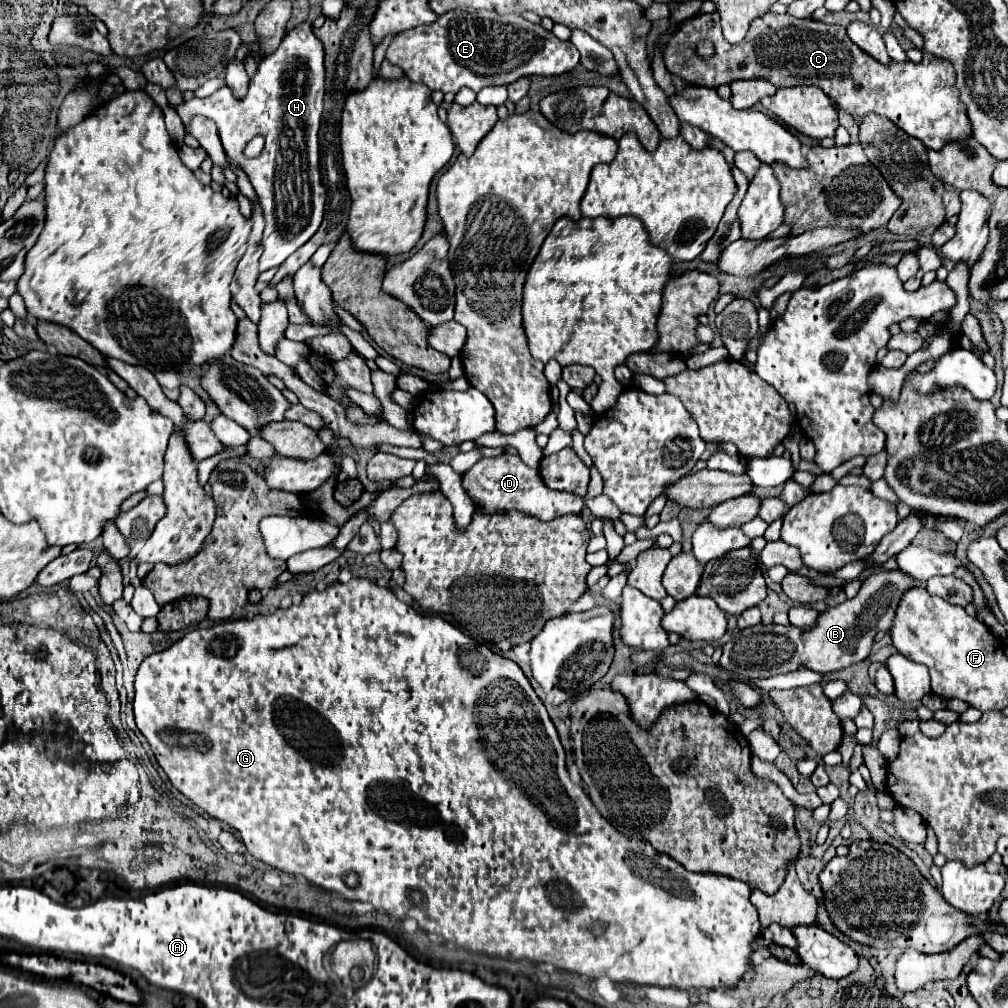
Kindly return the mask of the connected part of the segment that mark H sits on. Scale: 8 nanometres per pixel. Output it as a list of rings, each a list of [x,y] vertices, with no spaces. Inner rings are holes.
[[[301,23],[295,29],[291,29],[279,49],[271,53],[271,57],[265,57],[259,63],[259,71],[251,79],[249,93],[243,101],[237,101],[229,87],[221,87],[211,97],[205,99],[191,99],[187,103],[175,105],[173,109],[179,113],[185,127],[196,114],[205,115],[217,123],[217,131],[221,137],[221,145],[227,153],[227,159],[233,167],[241,169],[247,179],[251,181],[259,203],[263,207],[265,215],[265,231],[263,231],[263,255],[259,263],[259,271],[267,271],[271,267],[279,267],[291,253],[295,253],[301,245],[305,245],[315,231],[319,229],[323,221],[323,209],[325,209],[325,189],[321,183],[321,167],[319,167],[319,125],[321,125],[321,113],[323,113],[323,95],[325,95],[325,69],[323,69],[323,43],[313,35],[313,29],[309,23]],[[263,135],[265,137],[265,149],[259,157],[245,157],[243,149],[251,137]]]

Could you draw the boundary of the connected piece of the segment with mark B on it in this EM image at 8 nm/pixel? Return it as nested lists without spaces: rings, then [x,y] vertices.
[[[879,571],[861,583],[855,599],[847,599],[837,607],[821,611],[817,623],[811,629],[771,623],[737,631],[723,645],[721,667],[745,681],[753,677],[773,677],[779,673],[795,671],[799,667],[807,667],[817,673],[845,669],[853,663],[863,661],[869,655],[875,633],[887,631],[891,627],[887,625],[887,615],[891,615],[893,621],[899,599],[911,587],[915,587],[915,583],[901,571]]]

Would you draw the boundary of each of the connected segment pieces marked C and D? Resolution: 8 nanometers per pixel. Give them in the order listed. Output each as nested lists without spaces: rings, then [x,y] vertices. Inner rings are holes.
[[[707,13],[687,19],[681,25],[681,29],[671,37],[663,61],[671,75],[679,75],[687,83],[703,87],[729,85],[737,79],[765,79],[775,87],[817,85],[837,103],[839,109],[849,111],[857,123],[869,111],[879,113],[891,119],[907,135],[923,141],[927,149],[943,149],[949,141],[967,141],[971,137],[967,107],[963,107],[963,101],[959,103],[955,69],[949,61],[925,53],[919,65],[911,61],[883,65],[863,53],[847,37],[845,27],[841,25],[827,25],[787,15],[787,21],[783,17],[783,31],[779,31],[777,17],[767,13],[753,21],[747,37],[739,45],[729,45],[721,35],[719,13]],[[701,39],[711,39],[715,43],[715,57],[697,57],[695,47]]]
[[[509,453],[493,457],[493,459],[481,459],[477,465],[473,465],[463,475],[463,487],[469,493],[469,497],[475,501],[475,505],[485,511],[519,509],[543,521],[551,521],[561,515],[571,515],[571,513],[579,515],[585,509],[583,497],[575,497],[573,493],[549,489],[535,469],[527,467],[519,457],[509,455]]]

